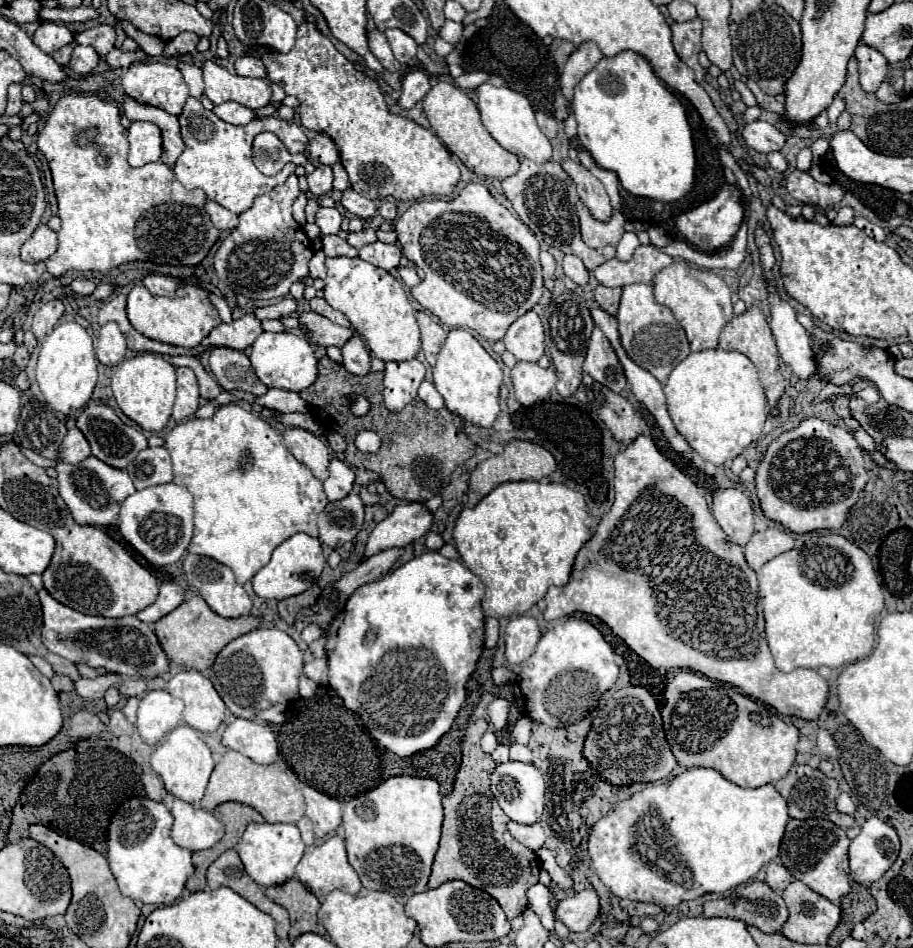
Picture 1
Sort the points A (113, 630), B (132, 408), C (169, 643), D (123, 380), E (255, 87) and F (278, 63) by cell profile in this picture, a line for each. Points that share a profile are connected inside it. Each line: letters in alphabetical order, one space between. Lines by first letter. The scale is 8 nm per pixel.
A
B D
C
E
F

